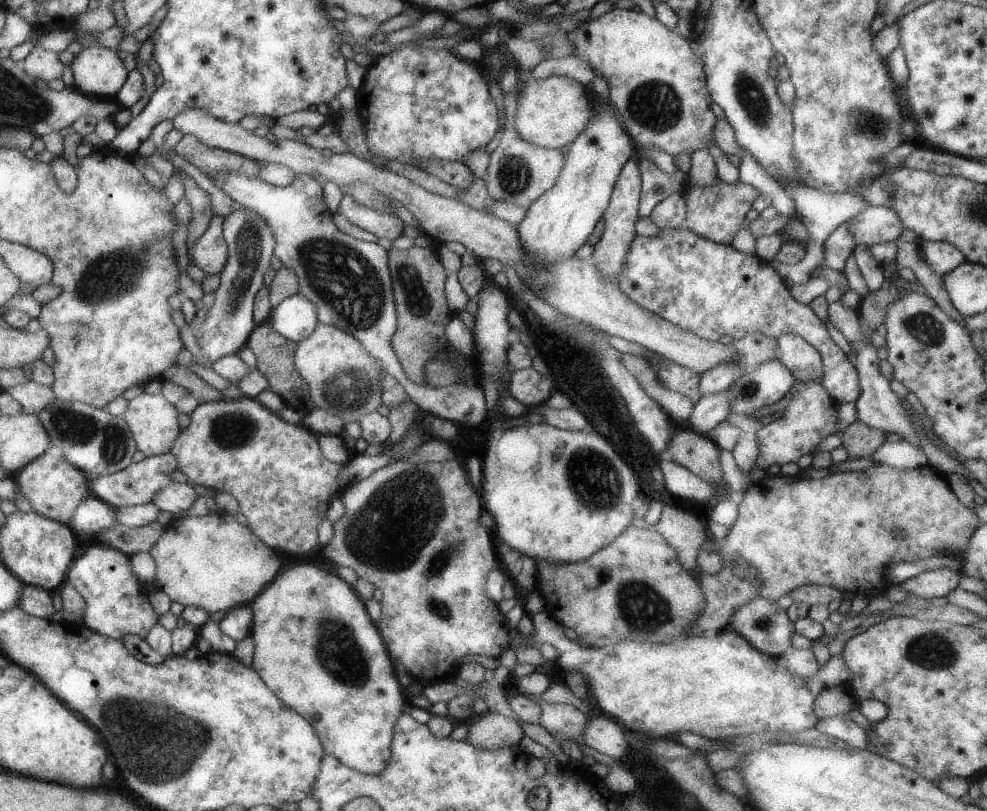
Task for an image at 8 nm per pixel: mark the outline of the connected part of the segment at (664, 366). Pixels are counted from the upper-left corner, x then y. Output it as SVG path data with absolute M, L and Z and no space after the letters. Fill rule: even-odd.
M664 357L659 358L659 360L651 358L647 362L649 367L655 372L654 377L664 387L678 394L683 394L685 398L689 398L692 405L697 403L697 400L700 398L700 376L695 374L693 370L678 366Z

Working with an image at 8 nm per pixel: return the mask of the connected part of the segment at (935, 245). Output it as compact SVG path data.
M918 241L919 252L933 274L947 274L965 259L955 246L941 241Z

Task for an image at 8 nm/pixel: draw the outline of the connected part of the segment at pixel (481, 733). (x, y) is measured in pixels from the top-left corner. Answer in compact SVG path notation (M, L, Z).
M486 711L481 718L471 722L467 731L464 738L466 742L489 751L516 746L524 736L519 720L511 720L507 716L490 711Z

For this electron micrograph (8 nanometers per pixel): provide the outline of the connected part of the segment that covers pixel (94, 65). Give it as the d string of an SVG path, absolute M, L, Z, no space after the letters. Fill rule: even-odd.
M99 45L83 48L79 54L74 56L73 62L68 66L73 74L74 87L89 98L113 99L128 76L124 60L119 57L118 52L115 49Z

